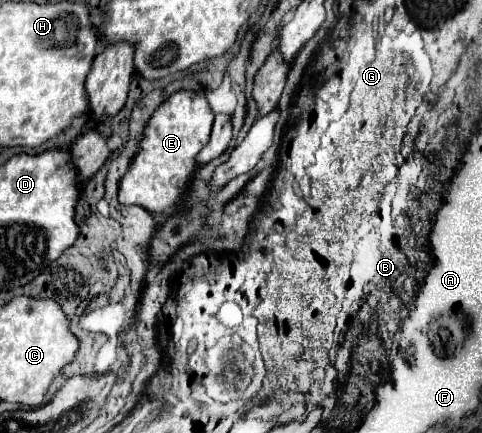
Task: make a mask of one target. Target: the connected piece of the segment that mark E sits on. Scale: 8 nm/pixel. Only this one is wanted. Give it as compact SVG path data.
M178 91L170 95L150 117L140 149L130 161L130 169L124 173L118 187L118 201L122 205L140 205L150 213L172 215L178 209L182 191L196 171L194 157L202 149L212 131L214 115L210 111L204 93Z

